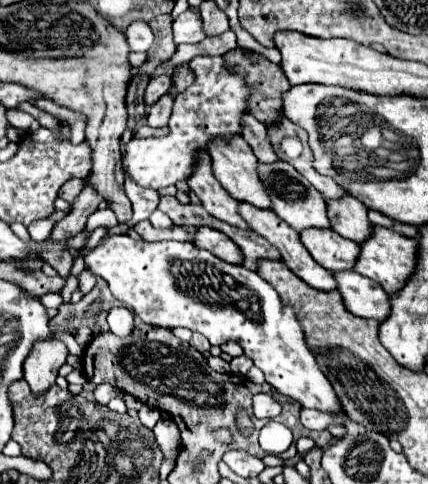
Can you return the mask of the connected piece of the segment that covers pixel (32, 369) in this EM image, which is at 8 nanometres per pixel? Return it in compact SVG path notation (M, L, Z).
M36 342L24 362L24 380L28 382L32 394L44 394L56 384L58 368L66 362L66 356L68 350L62 342Z

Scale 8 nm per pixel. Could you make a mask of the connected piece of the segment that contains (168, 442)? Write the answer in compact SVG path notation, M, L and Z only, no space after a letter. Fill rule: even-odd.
M169 418L168 420L158 421L154 426L154 434L156 434L156 442L162 454L164 454L164 460L174 460L178 458L178 452L180 452L180 432L178 426L174 424L174 421Z

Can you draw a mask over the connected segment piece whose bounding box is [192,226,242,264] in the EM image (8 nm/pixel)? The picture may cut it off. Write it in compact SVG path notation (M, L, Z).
M198 226L196 228L196 234L194 234L192 244L198 246L198 248L204 248L208 252L212 252L214 256L222 258L224 262L242 264L240 248L226 234L220 234L218 230L212 230L208 226Z

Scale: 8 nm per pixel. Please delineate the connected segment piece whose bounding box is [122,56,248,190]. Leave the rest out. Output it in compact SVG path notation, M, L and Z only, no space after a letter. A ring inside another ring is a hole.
M196 56L190 66L196 74L196 82L176 96L168 124L168 136L146 140L132 138L126 144L122 170L142 188L160 190L164 186L176 184L178 180L186 180L194 172L196 150L206 150L210 138L230 138L232 134L240 134L240 116L246 112L248 96L246 82L230 74L224 68L220 56Z

